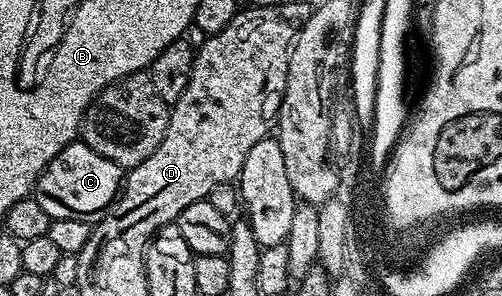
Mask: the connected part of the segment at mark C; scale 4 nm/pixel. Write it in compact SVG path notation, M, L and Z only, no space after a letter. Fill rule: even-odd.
M76 140L66 143L48 166L44 166L41 176L35 180L33 196L52 220L60 218L94 224L114 210L124 181L124 167L113 164L113 160L105 160L105 156L93 152L82 140Z

